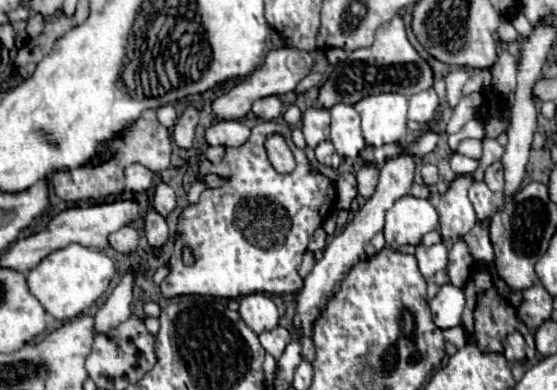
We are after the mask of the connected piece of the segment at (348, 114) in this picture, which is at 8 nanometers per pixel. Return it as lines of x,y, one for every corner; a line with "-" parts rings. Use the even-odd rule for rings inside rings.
334,104
330,108
330,116
332,116
330,142
334,144
340,156
358,158
358,154
366,146
360,130
360,114
350,104

